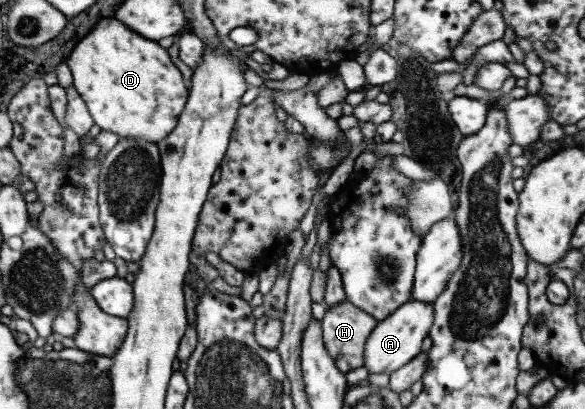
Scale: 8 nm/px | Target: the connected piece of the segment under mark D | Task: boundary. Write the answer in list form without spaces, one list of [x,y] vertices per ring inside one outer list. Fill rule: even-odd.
[[[113,16],[97,20],[93,29],[77,42],[64,62],[73,77],[73,89],[84,101],[93,123],[101,130],[121,138],[143,138],[149,142],[159,142],[173,130],[186,103],[188,84],[182,79],[176,63],[169,59],[167,50],[157,42],[151,43],[149,39],[135,35],[123,23],[115,21]]]

